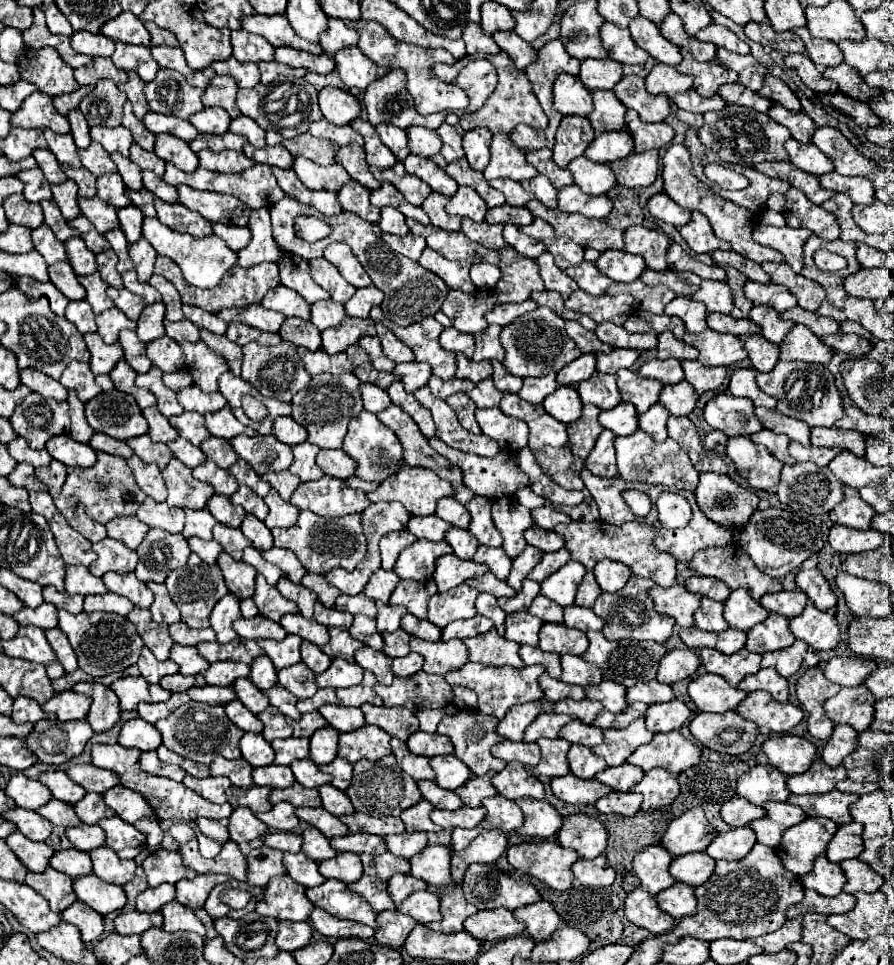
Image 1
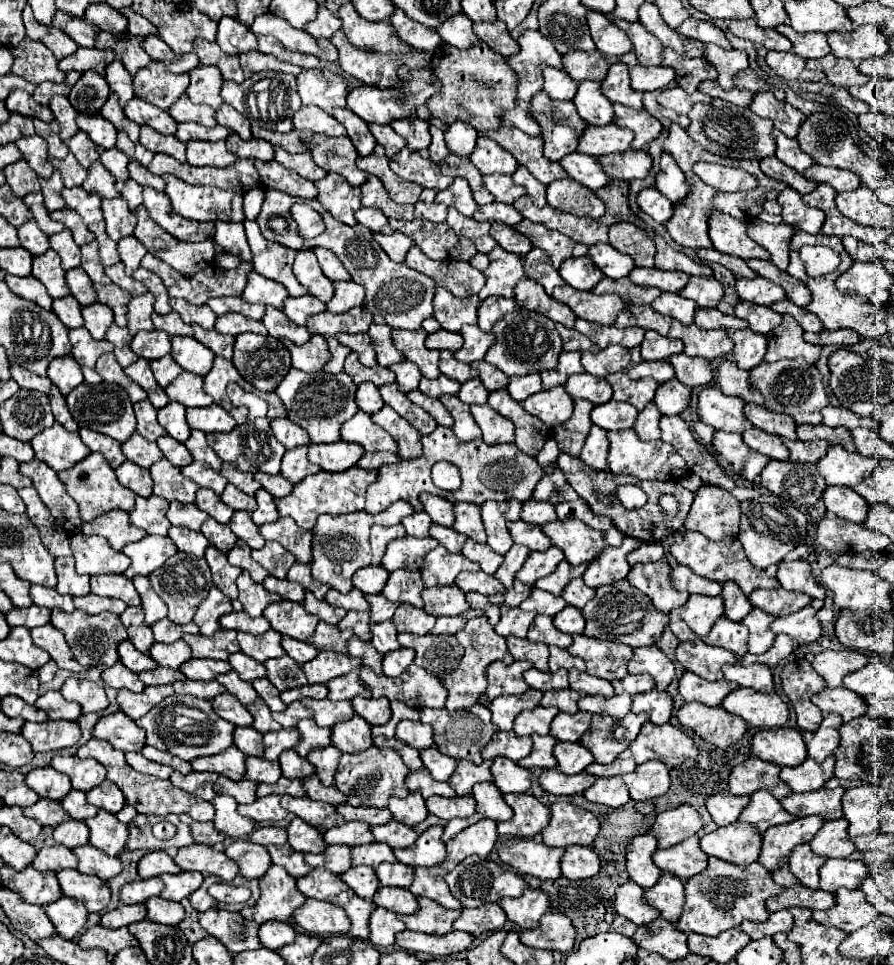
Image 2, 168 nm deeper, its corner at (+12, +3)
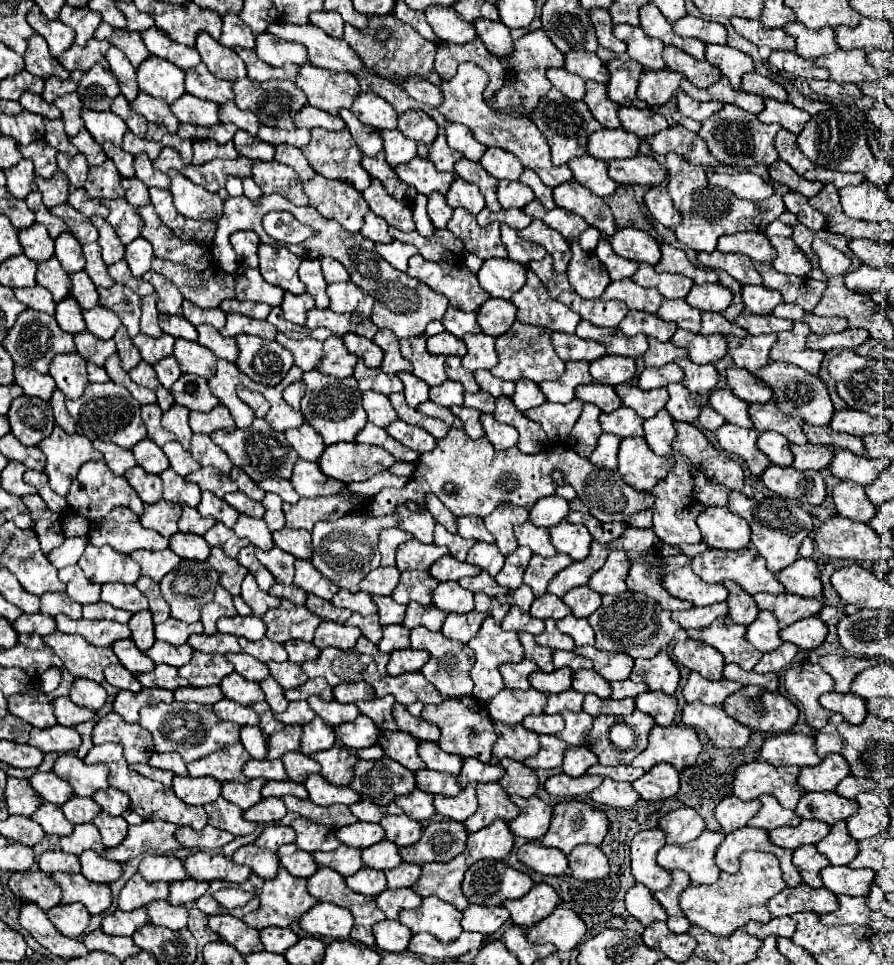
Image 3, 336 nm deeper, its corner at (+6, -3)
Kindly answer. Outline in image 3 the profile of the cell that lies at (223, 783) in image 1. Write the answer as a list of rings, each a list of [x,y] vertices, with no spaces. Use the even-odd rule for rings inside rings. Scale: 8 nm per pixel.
[[[173,777],[175,795],[187,805],[207,805],[221,795],[221,783],[213,777]]]

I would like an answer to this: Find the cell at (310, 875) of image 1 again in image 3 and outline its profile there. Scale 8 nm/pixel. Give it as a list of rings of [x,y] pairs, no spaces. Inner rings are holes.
[[[295,843],[289,845],[281,845],[281,849],[277,851],[281,865],[293,875],[293,877],[311,877],[319,867],[313,861],[313,855],[307,851],[301,851]]]

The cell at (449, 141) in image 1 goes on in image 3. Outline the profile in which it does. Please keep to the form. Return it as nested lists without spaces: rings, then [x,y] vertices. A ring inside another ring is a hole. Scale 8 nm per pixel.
[[[441,129],[439,135],[435,137],[435,141],[429,145],[429,159],[435,163],[435,167],[439,171],[453,171],[453,165],[461,159],[463,155],[457,153],[455,149],[451,149],[445,141],[445,131]]]

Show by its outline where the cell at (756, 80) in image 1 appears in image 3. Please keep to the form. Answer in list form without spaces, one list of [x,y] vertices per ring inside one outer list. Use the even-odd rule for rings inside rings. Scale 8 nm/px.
[[[715,43],[707,45],[705,59],[721,69],[721,73],[731,81],[733,89],[739,89],[743,73],[753,71],[753,59],[729,45],[715,45]]]

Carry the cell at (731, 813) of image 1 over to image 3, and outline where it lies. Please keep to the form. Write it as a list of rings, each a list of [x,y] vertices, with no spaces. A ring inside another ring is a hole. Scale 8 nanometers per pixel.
[[[735,795],[725,797],[717,809],[715,809],[715,817],[723,827],[723,833],[733,833],[735,829],[741,829],[747,825],[747,821],[757,815],[761,809],[761,801],[753,799],[753,801],[741,801]]]

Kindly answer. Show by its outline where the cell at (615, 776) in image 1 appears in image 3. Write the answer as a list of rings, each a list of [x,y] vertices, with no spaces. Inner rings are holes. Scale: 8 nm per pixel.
[[[593,765],[587,769],[589,775],[601,775],[601,777],[611,777],[615,781],[627,781],[627,783],[633,783],[635,779],[639,779],[645,771],[643,769],[637,769],[637,767],[631,767],[631,765],[617,765],[617,767],[605,767],[605,765]]]

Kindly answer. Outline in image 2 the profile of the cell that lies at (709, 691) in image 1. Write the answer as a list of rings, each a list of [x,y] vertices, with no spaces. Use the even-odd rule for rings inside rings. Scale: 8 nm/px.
[[[685,671],[679,679],[679,693],[685,701],[697,701],[697,703],[703,703],[707,707],[719,707],[721,701],[731,693],[735,691],[739,685],[737,683],[731,683],[727,679],[721,679],[721,681],[705,681],[703,677],[691,673],[691,671]]]

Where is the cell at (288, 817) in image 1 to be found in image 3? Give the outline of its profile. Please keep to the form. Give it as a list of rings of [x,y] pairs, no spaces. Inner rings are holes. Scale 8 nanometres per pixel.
[[[271,797],[271,799],[261,799],[259,805],[245,809],[243,817],[253,823],[277,823],[285,817],[285,813],[287,813],[285,803],[277,797]]]

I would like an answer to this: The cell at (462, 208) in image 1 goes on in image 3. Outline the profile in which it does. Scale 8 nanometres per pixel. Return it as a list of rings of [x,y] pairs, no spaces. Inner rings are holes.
[[[455,177],[455,181],[451,183],[449,191],[447,191],[447,203],[455,209],[455,207],[465,207],[471,213],[479,213],[485,207],[485,199],[479,191],[477,185],[463,181],[461,177]]]

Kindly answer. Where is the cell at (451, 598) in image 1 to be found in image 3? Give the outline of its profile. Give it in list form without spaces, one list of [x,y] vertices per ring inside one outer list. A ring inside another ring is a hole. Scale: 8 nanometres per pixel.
[[[439,583],[433,593],[433,605],[447,613],[469,613],[473,611],[473,593],[459,587],[459,583]]]

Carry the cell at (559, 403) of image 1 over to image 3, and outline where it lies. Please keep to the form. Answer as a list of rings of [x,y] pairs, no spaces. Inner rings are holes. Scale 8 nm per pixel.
[[[573,399],[571,403],[565,403],[565,405],[545,401],[543,405],[525,411],[525,415],[531,421],[541,423],[541,427],[547,433],[551,443],[565,443],[573,425],[577,423],[577,419],[581,415],[581,407],[583,407],[583,403],[579,399]]]

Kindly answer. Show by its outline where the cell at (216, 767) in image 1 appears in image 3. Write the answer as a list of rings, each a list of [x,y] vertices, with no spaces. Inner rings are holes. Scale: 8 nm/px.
[[[241,743],[237,745],[227,745],[225,749],[219,749],[217,753],[211,753],[209,757],[197,759],[187,765],[187,771],[191,777],[215,777],[217,781],[239,781],[245,783],[249,781],[243,775],[243,765],[249,761],[249,753]]]

